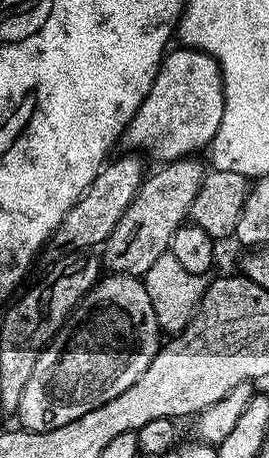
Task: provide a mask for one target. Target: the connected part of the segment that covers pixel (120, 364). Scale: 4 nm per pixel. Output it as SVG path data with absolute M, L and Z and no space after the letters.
M123 275L105 276L81 297L63 329L38 355L34 371L20 393L19 424L33 433L50 431L86 415L86 411L94 411L94 407L102 407L102 403L110 403L114 395L122 395L126 387L134 387L138 375L150 367L150 359L154 359L161 344L162 330L143 280Z

